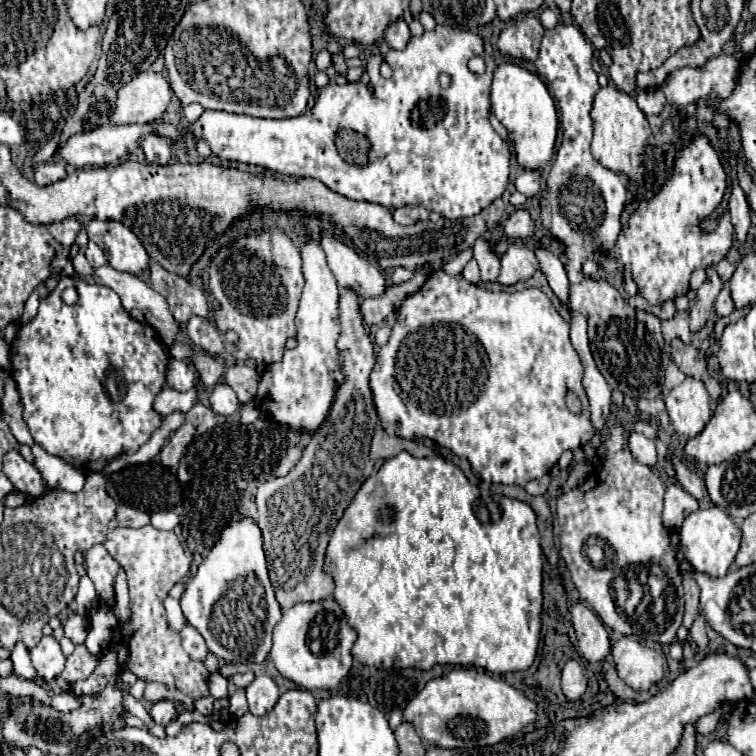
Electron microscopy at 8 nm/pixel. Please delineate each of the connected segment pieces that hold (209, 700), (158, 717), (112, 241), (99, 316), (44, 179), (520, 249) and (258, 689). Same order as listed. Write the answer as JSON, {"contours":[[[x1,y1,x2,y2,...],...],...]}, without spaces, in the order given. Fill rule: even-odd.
{"contours":[[[204,696,200,700,194,700,194,710,202,716,208,716,212,712,212,704,214,704,214,698,212,696]],[[160,700,150,708,150,716,152,716,152,720,156,724,166,726,168,722,172,722,176,718,176,708,174,708,174,704,170,700]],[[94,218,86,224,86,230,90,240,104,250,108,264,112,268,130,274,140,274,142,270,148,268,150,262,148,252,144,250,138,236,124,224,114,220]],[[62,276,60,284,40,302,36,318,20,326,10,350,12,376,22,398,24,422,32,438,48,454,60,456,76,470,88,470,88,474,100,472,120,454,136,452,160,426,162,416,152,404,156,394,166,386,168,360,168,348,162,346,156,330,146,322,130,318,116,292,100,284,74,280,72,276],[68,286,78,290,78,302,72,306,64,304,60,298,62,290]],[[50,160,50,162,38,164,34,180,36,180,38,186,48,186,48,184,54,184,54,182,62,180,64,176,66,176,66,164]],[[522,242,510,244,510,248,502,256,500,264,502,266,500,266,498,284,502,284,502,286,512,286,512,284,524,282,538,270,538,260,534,256,534,250,530,250]],[[258,674,256,680,246,688,246,696,248,696,250,712,256,716,264,716,274,708,276,700,280,698,280,688,270,676]]]}

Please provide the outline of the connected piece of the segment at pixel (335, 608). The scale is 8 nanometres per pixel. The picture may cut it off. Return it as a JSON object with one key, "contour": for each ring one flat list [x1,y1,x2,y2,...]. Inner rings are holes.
{"contour":[[334,598,322,602,296,604,284,612,274,628,274,646,270,658,278,672,304,690,334,690,352,668,350,648,356,632,348,626,342,608]]}

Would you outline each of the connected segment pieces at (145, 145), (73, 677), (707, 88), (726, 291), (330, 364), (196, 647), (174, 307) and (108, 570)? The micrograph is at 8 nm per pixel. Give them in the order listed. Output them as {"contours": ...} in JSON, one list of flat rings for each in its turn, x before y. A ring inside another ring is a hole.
{"contours":[[[146,136,142,140,142,150,146,156,146,162,152,164,168,164,170,162,170,140,162,136]],[[80,644,80,646,76,646,74,652,66,658,66,668,64,668,64,672,62,672,62,678,64,678,66,682,70,682,70,684,76,682,76,680,84,680,84,678,88,678,88,676,94,672,96,664,98,664,98,658,92,656,92,654,86,650,84,644]],[[714,56,702,68,680,68,670,74,660,86,666,100,676,106,694,104,700,98,728,98,736,76,740,70,740,60,734,56]],[[724,284,724,288,722,288,722,292,718,294,718,298,716,298,716,312,718,312,718,316,728,316,732,310,734,310,734,302,732,302,732,298,730,298,730,288]],[[308,240,300,250,304,262,306,286,296,312,296,346,284,350,280,362,274,362,262,374,256,404,270,412,276,422,290,426,292,430,316,432,326,420,332,400,336,396,336,382,330,372,340,368,340,350,336,346,340,338,340,316,338,316,338,284,332,276,324,250,316,240]],[[186,624,180,632,182,636,182,644,184,644,184,650,192,656,192,660,204,660,206,654,208,654,208,648,206,648,206,642,204,638,190,626]],[[150,262,152,288,168,298,170,312,178,324,186,324,192,316,208,316,208,302,204,292,188,280]],[[102,544,92,546,84,554,84,566,92,582,96,584,96,594,100,606,112,608,114,602,114,582,120,570,120,564,108,554,108,550]]]}

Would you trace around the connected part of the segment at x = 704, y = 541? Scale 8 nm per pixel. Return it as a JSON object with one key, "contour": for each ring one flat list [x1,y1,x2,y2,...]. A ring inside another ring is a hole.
{"contour":[[718,506,698,510,698,512,690,514,684,520,678,536,680,536,680,550,690,560,690,564,698,572,706,572,706,574,716,576,716,578,724,576,730,570,730,566,736,558,736,552,740,548,740,530,738,530,738,526]]}

